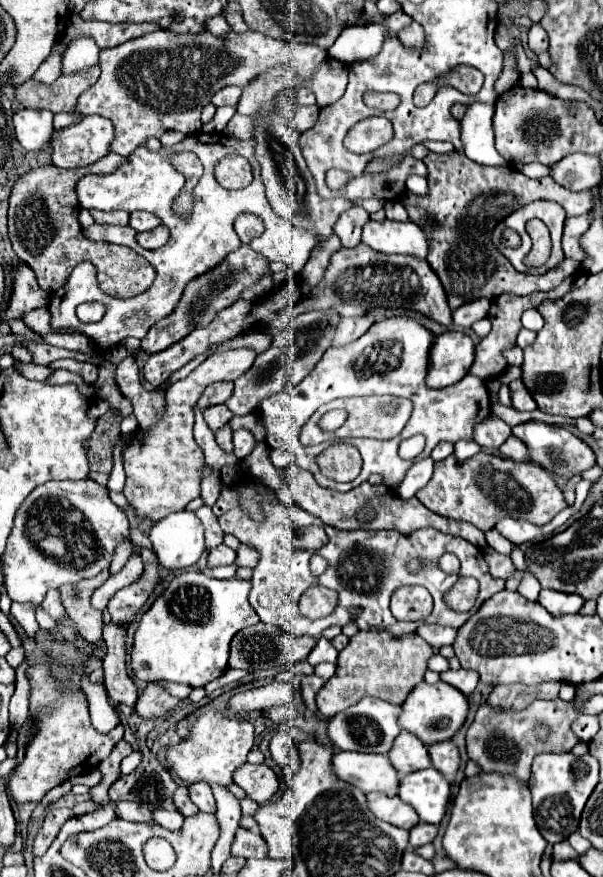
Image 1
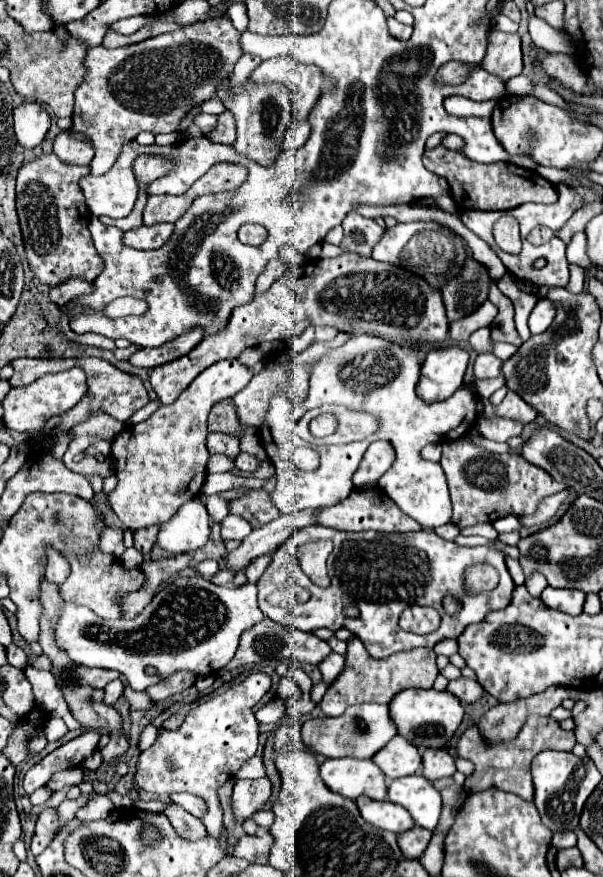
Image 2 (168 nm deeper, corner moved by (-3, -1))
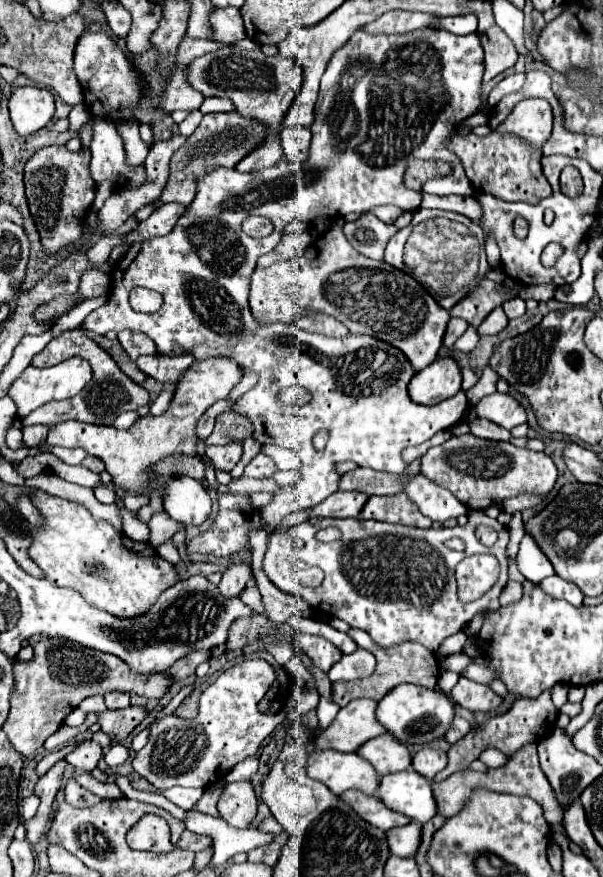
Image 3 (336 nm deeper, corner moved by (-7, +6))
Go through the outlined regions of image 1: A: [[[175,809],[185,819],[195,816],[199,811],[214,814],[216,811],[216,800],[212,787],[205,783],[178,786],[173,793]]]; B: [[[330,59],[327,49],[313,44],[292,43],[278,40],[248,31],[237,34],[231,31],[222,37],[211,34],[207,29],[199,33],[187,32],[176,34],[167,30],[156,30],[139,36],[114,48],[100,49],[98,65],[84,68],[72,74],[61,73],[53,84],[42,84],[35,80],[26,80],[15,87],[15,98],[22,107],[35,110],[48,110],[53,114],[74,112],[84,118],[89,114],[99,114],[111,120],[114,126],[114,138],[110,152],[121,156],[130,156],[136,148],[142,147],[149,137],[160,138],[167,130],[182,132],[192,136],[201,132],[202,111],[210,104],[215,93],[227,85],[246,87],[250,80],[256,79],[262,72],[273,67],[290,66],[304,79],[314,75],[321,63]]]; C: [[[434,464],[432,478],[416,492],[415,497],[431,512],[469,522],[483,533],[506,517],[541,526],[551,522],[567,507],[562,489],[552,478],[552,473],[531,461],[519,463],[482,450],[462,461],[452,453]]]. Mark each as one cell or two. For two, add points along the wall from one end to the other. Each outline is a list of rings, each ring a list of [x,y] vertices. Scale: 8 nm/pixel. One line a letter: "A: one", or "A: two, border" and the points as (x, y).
A: two, border (188, 787), (188, 797), (200, 810)
B: two, border (98, 65), (98, 78), (78, 97), (74, 111)
C: one

